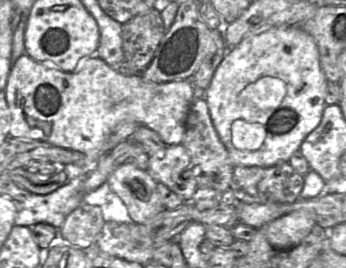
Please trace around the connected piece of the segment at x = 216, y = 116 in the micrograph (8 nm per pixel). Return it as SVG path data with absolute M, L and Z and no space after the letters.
M301 26L272 27L261 33L243 38L233 49L227 50L226 55L214 72L210 84L206 88L205 100L213 125L228 151L233 165L270 167L281 161L289 162L290 157L300 148L305 137L319 125L322 119L323 110L326 106L325 95L327 82L328 80L321 68L319 50L316 42Z

